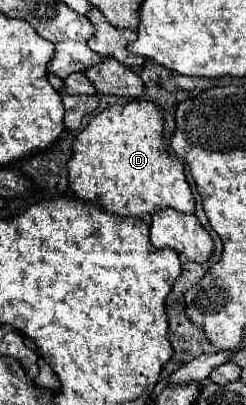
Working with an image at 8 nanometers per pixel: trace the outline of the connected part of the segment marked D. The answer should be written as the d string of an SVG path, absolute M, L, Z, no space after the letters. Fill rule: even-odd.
M130 101L124 105L112 105L90 119L88 127L80 131L72 143L72 157L68 161L70 189L76 197L102 205L116 215L144 217L162 207L172 207L180 213L194 213L194 197L184 177L184 165L164 149L164 113L154 101Z

